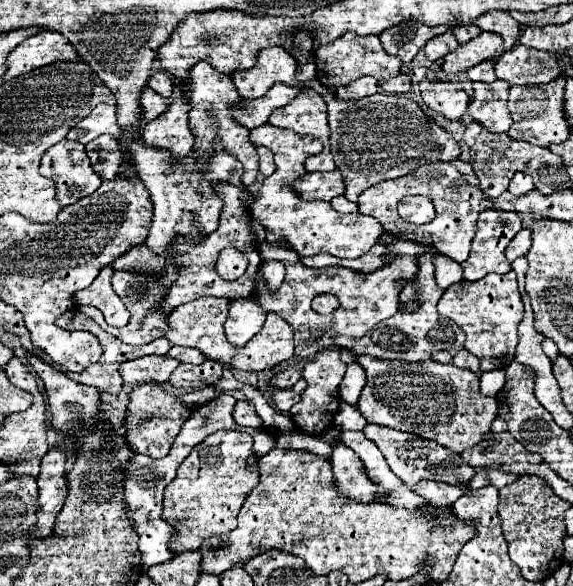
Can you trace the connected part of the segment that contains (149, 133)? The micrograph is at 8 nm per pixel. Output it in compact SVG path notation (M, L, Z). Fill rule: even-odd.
M183 96L171 100L167 112L161 114L157 120L147 122L143 128L143 144L149 148L171 152L177 164L183 162L183 158L189 154L193 146L193 134L189 132L187 120L189 106L183 100Z

